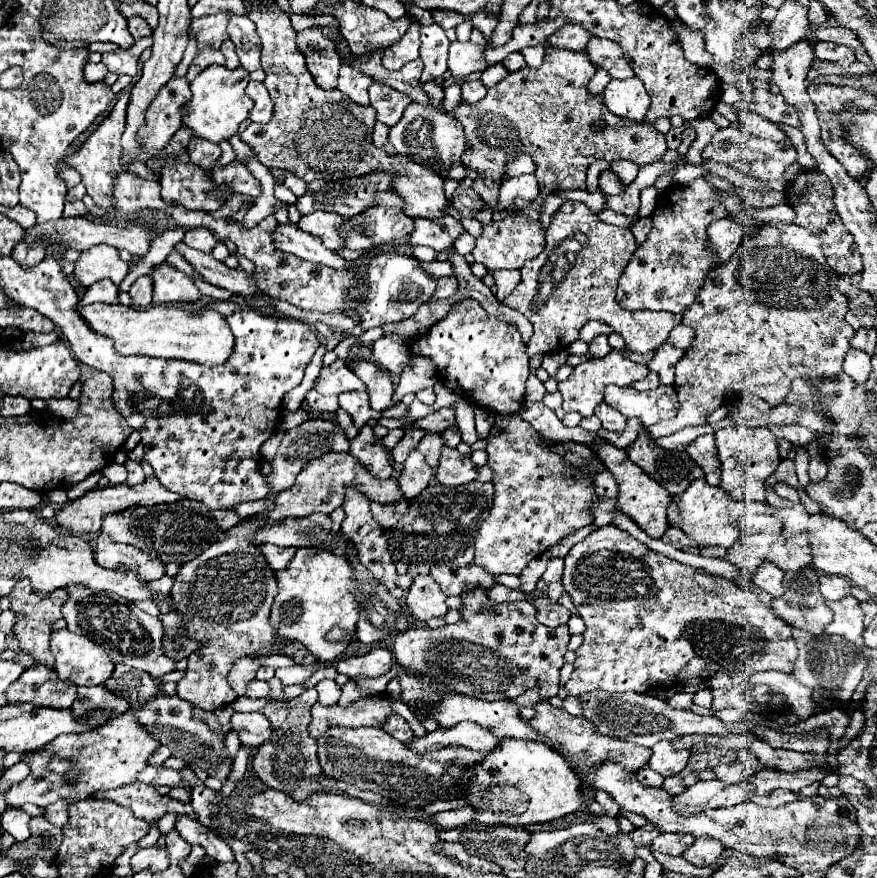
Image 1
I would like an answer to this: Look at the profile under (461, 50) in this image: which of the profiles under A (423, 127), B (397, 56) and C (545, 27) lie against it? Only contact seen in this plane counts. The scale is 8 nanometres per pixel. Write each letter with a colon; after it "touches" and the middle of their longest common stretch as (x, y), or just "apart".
A: apart
B: apart
C: touches (485, 57)

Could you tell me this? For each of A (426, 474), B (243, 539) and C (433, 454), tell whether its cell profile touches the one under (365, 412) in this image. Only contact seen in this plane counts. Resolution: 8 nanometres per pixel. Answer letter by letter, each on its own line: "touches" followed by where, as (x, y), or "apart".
A: apart
B: apart
C: apart

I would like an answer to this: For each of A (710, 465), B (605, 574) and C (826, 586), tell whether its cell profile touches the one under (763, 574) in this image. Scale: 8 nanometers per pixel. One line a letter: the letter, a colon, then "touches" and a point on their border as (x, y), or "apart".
A: apart
B: touches (763, 589)
C: apart

